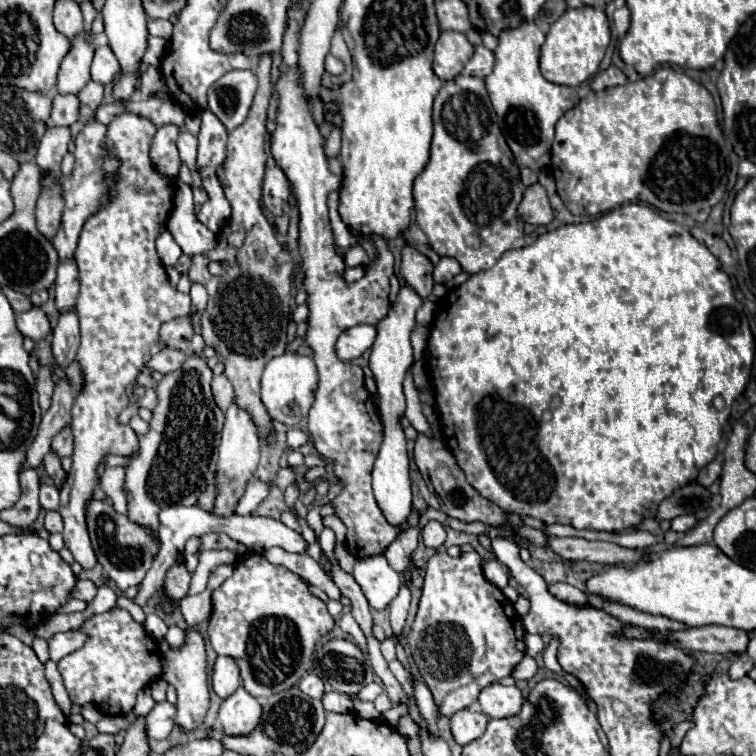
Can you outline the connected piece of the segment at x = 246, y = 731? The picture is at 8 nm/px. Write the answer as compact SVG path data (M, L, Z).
M241 686L219 710L219 726L229 736L249 736L261 720L259 702Z

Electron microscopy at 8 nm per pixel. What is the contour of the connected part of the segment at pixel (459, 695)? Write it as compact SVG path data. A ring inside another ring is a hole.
M475 550L461 554L457 558L445 552L437 552L435 556L431 556L427 562L423 596L419 600L419 610L409 636L415 666L429 684L429 690L433 692L439 712L445 716L469 708L485 686L509 676L525 656L525 652L517 646L525 644L523 642L525 628L521 624L521 618L517 616L513 604L501 594L501 590L485 580L481 564L483 560Z

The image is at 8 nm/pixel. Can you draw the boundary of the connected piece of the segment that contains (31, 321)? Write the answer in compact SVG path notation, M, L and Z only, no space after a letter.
M33 308L29 312L21 312L15 316L17 318L17 328L23 336L29 336L31 340L41 340L49 334L49 320L43 314L41 308Z

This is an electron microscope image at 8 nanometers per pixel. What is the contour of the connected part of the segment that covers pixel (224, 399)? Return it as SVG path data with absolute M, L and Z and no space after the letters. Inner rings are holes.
M221 374L221 376L213 378L211 390L213 390L213 398L215 398L217 406L225 412L233 404L233 388L231 388L231 382Z

